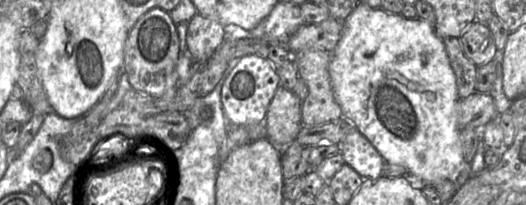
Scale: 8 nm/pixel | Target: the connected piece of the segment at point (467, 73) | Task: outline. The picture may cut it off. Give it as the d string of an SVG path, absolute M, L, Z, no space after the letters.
M447 37L443 42L456 77L459 98L466 98L475 93L478 66L465 56L459 38Z

